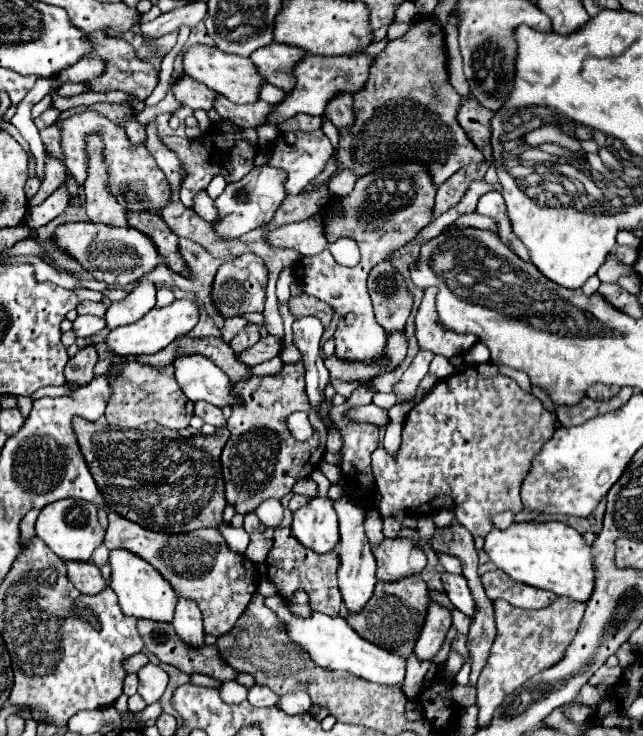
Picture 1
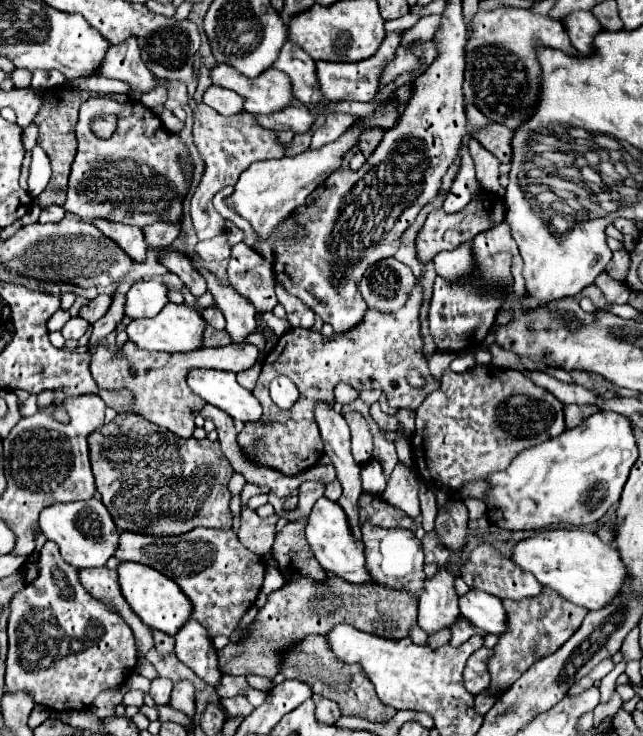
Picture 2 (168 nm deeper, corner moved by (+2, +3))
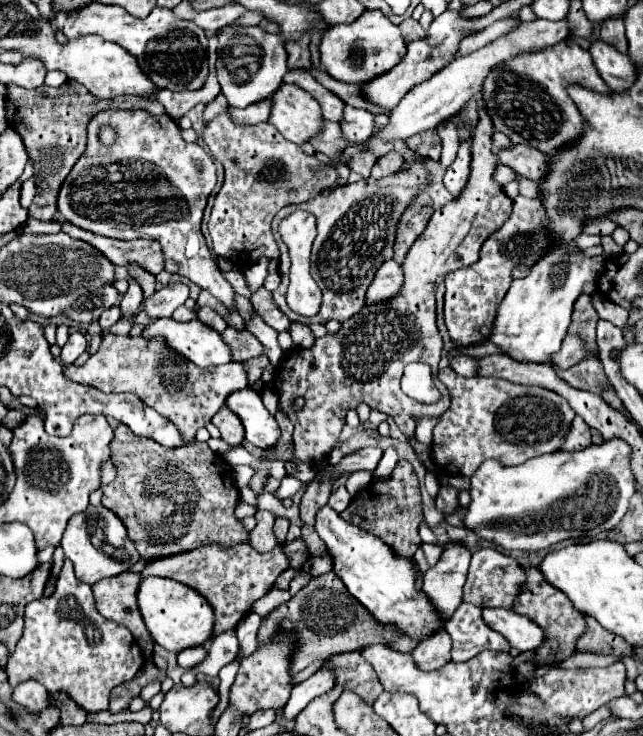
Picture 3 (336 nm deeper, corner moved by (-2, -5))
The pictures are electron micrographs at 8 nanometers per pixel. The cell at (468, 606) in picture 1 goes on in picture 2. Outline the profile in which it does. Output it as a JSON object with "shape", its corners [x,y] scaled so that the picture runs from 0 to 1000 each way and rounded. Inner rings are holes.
{"shape":[[[737,803],[715,811],[715,830],[740,852],[750,852],[759,860],[781,863],[790,855],[790,836],[781,822],[781,814],[756,808],[753,803]]]}

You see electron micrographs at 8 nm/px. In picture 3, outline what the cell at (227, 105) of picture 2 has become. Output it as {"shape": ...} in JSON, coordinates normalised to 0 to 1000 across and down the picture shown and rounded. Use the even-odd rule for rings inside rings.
{"shape":[[[420,135],[392,140],[389,145],[379,145],[379,148],[355,145],[351,154],[355,154],[358,162],[364,162],[364,167],[370,167],[370,170],[398,170],[398,167],[417,162],[417,156],[420,156]]]}

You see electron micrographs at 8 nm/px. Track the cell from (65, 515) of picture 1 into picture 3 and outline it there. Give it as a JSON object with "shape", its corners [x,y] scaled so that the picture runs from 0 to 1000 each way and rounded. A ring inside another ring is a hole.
{"shape":[[[140,686],[134,694],[112,700],[93,740],[100,746],[100,754],[115,765],[118,784],[137,795],[146,795],[152,787],[162,784],[187,781],[218,760],[208,738],[196,727],[196,716],[190,713],[190,708],[159,686]]]}

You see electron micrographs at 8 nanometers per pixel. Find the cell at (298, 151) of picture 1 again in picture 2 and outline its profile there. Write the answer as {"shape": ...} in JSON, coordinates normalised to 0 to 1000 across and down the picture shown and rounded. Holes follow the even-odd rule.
{"shape":[[[510,154],[504,170],[485,181],[482,202],[495,202],[495,200],[526,189],[541,173],[547,173],[554,167],[554,162],[557,162],[554,156],[541,156],[541,154]]]}

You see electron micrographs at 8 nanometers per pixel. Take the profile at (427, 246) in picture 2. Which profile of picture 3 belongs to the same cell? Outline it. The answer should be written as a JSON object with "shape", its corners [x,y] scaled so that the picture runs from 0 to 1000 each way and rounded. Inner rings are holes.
{"shape":[[[743,135],[743,145],[747,145],[747,167],[737,175],[737,186],[734,186],[734,224],[731,224],[731,243],[725,257],[719,260],[719,265],[706,273],[700,273],[697,279],[684,281],[675,287],[666,308],[659,311],[659,317],[647,325],[647,330],[638,336],[631,352],[628,352],[628,387],[625,387],[625,398],[613,406],[594,409],[594,412],[582,412],[582,414],[569,414],[557,428],[551,428],[544,436],[532,439],[529,444],[529,458],[526,455],[504,455],[495,458],[488,463],[485,471],[479,474],[454,474],[442,482],[442,490],[429,499],[429,512],[426,512],[426,531],[432,537],[432,556],[445,561],[445,567],[454,572],[457,577],[457,618],[454,618],[454,629],[501,629],[507,626],[507,621],[513,618],[513,613],[526,605],[526,594],[529,586],[535,580],[535,569],[538,569],[538,558],[551,556],[557,548],[572,548],[579,556],[597,558],[600,564],[607,564],[616,577],[635,591],[641,607],[650,613],[653,626],[672,637],[672,624],[669,624],[669,610],[663,605],[653,605],[644,596],[644,583],[650,569],[656,569],[659,564],[687,564],[697,553],[700,553],[700,537],[697,529],[678,515],[681,507],[681,490],[684,490],[684,480],[687,480],[687,458],[681,452],[678,444],[678,393],[675,385],[684,374],[694,374],[700,368],[709,368],[715,363],[734,360],[737,355],[743,355],[743,341],[750,336],[750,330],[756,327],[756,322],[762,322],[768,314],[774,314],[774,308],[781,308],[781,303],[787,303],[787,298],[793,295],[796,287],[796,270],[781,260],[781,254],[765,243],[768,230],[774,224],[771,211],[765,208],[765,164],[753,148],[753,140]],[[641,490],[653,490],[653,493],[669,493],[672,501],[672,512],[675,512],[675,523],[684,529],[687,539],[681,548],[675,550],[659,550],[650,548],[644,542],[638,542],[635,537],[625,534],[622,529],[622,512],[625,504],[631,499],[631,493]],[[457,539],[473,539],[476,542],[476,553],[470,558],[454,558],[451,556],[451,545]]]}

